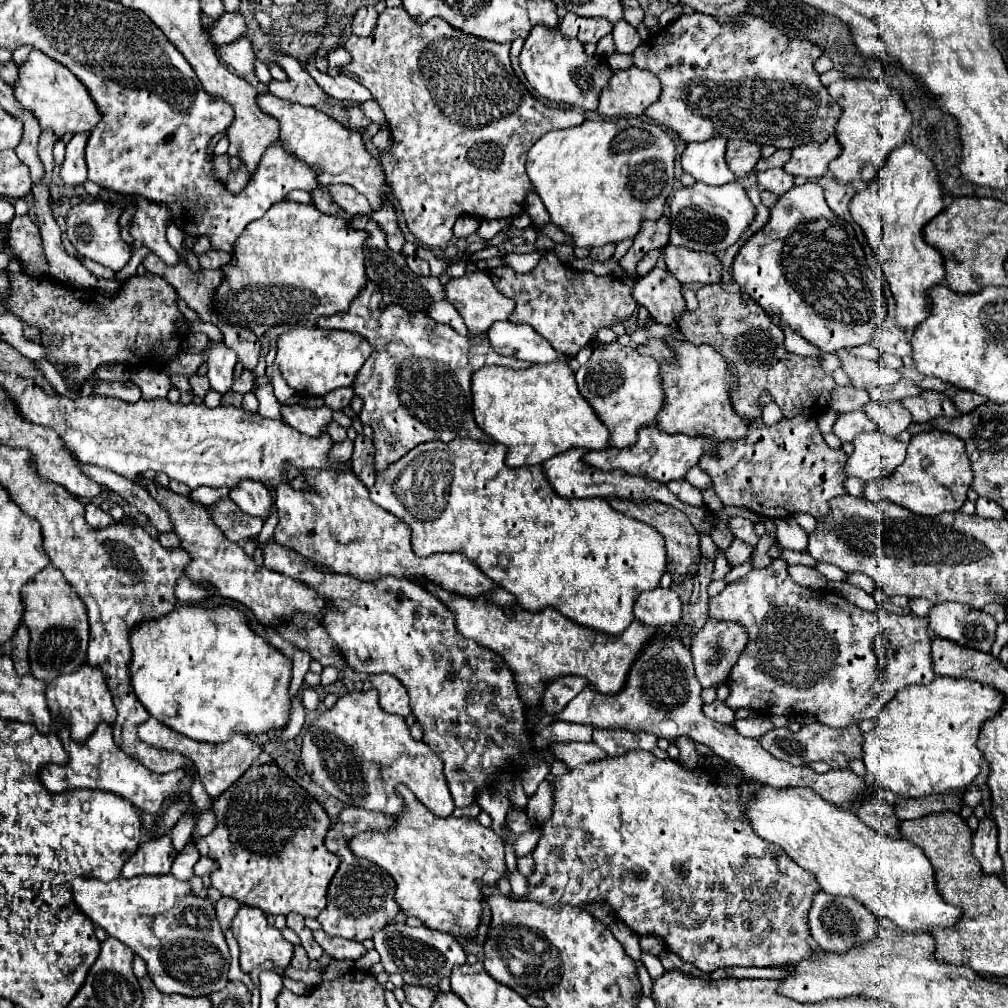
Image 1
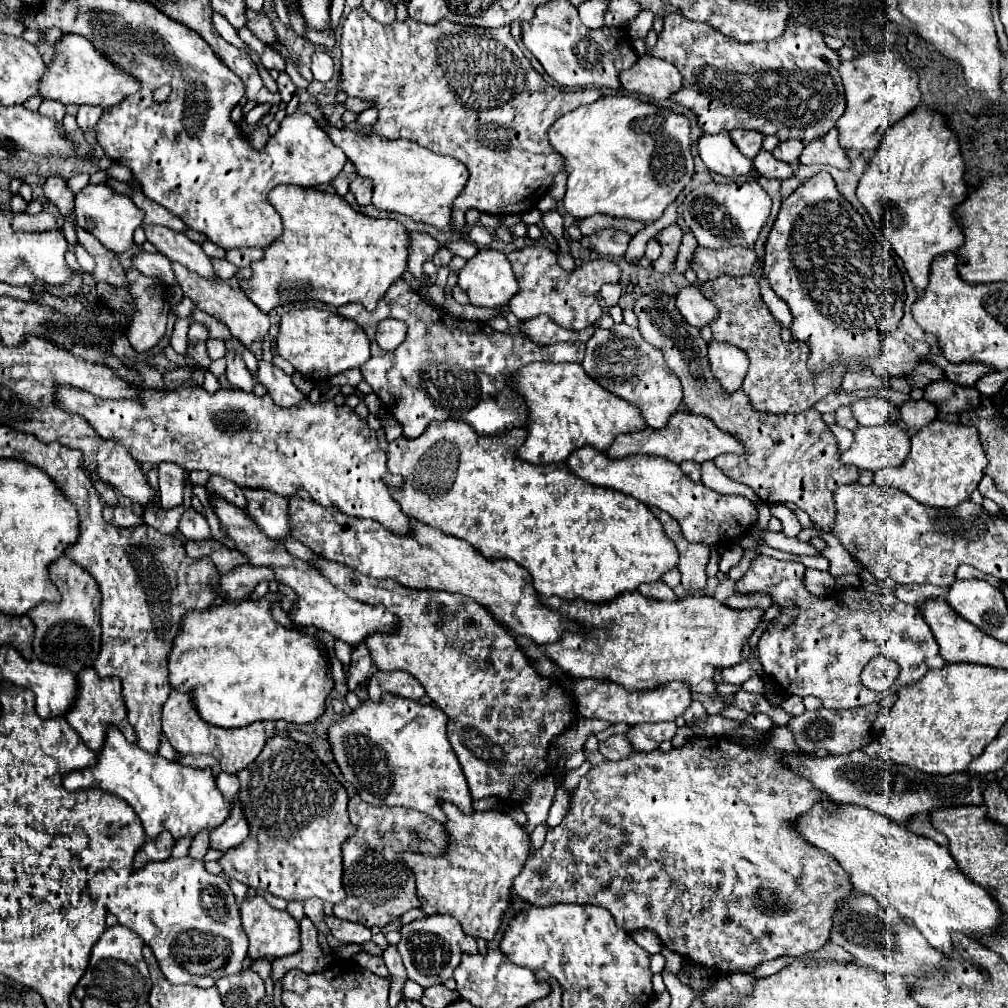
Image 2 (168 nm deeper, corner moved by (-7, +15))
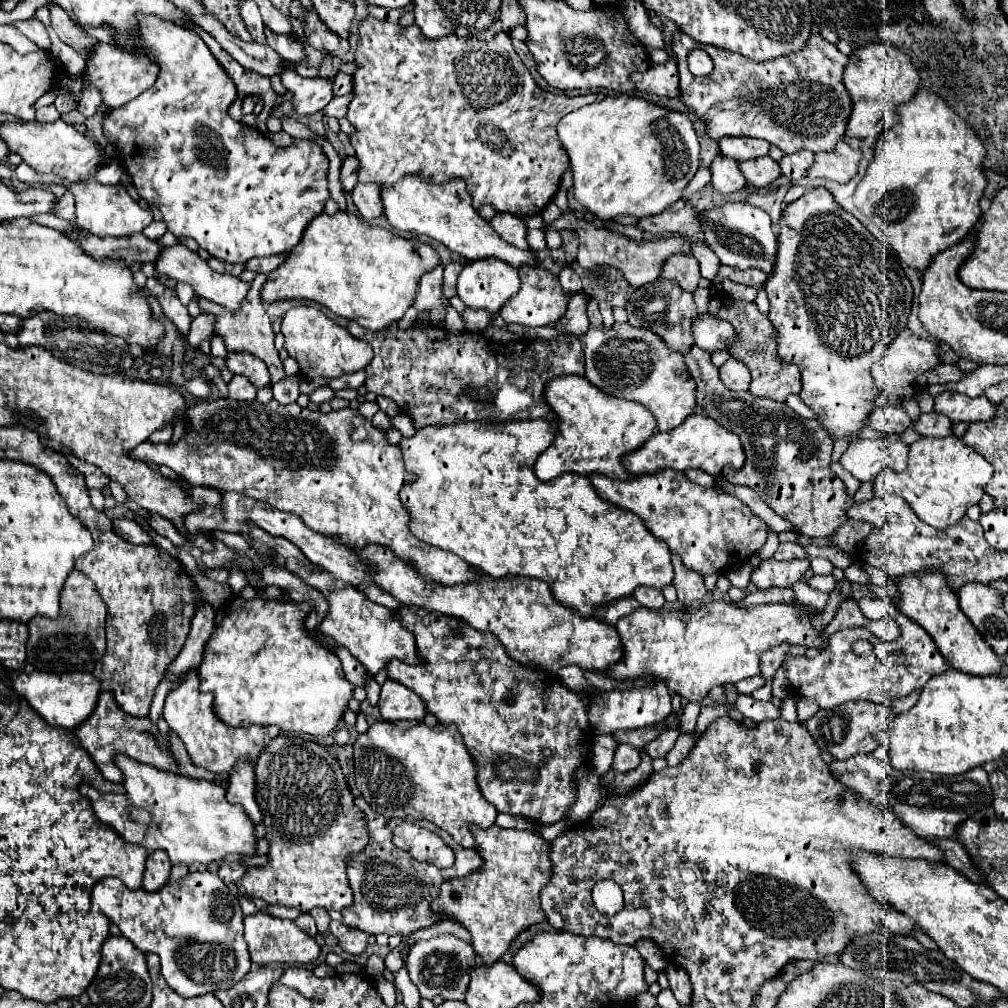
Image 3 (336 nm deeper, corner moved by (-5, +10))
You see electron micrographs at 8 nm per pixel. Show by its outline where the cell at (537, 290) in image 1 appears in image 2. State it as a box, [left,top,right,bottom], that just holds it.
[508,244,620,330]

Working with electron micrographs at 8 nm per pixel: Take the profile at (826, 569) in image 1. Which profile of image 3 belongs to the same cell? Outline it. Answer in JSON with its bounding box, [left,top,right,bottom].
[774,543,808,561]

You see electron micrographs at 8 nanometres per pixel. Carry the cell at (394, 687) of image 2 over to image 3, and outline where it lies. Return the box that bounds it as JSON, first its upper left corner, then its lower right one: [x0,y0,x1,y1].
[378,679,426,721]

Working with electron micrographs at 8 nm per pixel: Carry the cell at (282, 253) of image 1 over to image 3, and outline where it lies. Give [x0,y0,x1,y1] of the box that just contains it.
[260,211,436,331]

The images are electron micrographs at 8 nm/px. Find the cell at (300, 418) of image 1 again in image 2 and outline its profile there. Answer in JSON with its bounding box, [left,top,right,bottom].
[256,362,304,406]

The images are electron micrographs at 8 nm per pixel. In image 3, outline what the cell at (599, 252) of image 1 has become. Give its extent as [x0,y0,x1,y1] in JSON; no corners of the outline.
[576,221,690,287]

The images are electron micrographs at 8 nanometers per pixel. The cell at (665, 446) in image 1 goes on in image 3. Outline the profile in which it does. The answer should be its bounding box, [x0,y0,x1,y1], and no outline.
[622,415,744,475]

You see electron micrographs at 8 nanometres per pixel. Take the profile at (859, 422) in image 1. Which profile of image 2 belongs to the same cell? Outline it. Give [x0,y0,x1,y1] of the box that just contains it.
[850,398,898,426]

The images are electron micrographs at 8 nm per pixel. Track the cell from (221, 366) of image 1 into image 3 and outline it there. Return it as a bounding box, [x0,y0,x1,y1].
[228,375,256,401]

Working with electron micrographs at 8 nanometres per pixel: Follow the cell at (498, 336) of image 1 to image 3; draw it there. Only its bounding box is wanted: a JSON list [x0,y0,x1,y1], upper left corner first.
[554,295,590,335]

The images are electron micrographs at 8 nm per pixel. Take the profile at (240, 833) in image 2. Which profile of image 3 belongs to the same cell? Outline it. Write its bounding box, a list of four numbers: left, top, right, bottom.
[228,761,262,825]

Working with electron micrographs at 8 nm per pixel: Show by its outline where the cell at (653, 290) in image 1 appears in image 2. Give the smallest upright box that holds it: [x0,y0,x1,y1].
[676,286,718,328]

